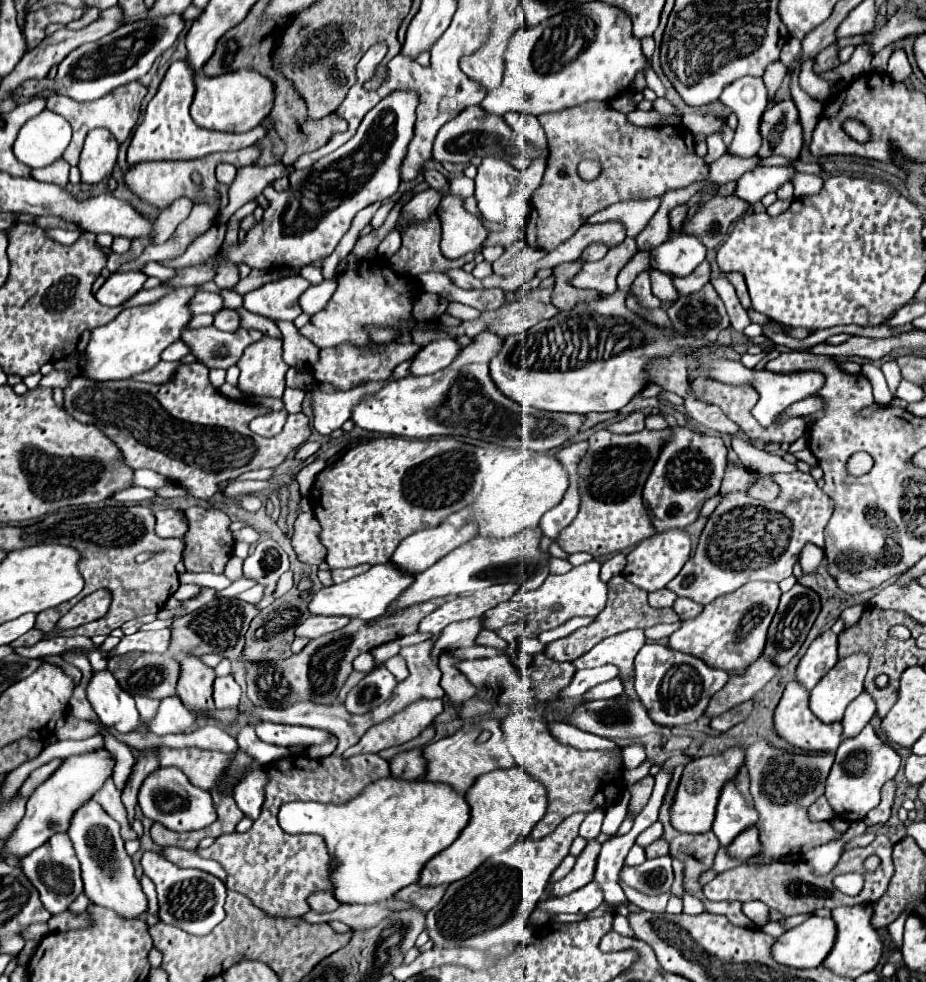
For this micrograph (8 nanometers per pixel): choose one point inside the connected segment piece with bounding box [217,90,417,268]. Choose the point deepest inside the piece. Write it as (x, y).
(305, 223)

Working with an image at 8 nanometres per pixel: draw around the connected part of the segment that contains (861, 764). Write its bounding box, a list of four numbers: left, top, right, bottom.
[825,724,901,822]

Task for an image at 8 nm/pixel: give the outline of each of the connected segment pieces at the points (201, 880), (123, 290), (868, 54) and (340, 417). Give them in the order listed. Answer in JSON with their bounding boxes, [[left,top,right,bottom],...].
[[141,850,225,936],[95,272,147,306],[821,42,873,84],[313,382,385,434]]

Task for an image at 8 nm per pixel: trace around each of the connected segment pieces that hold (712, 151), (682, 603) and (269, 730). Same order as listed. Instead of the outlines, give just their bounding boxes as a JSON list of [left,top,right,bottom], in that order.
[[705,134,727,164],[673,598,703,620],[255,722,333,746]]

